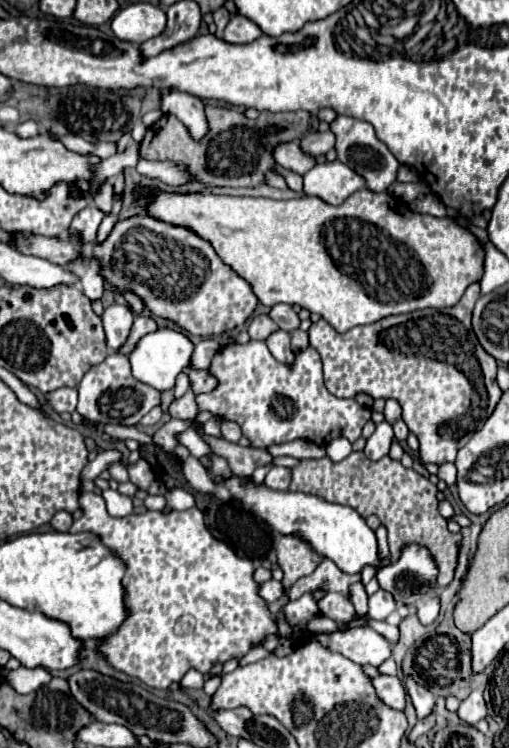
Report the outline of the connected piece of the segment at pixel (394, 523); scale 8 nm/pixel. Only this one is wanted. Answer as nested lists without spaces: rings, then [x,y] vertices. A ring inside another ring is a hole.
[[[353,451],[339,463],[333,463],[329,457],[303,459],[297,467],[293,467],[289,491],[303,491],[323,497],[329,503],[353,507],[361,517],[377,515],[381,525],[387,527],[387,541],[393,561],[399,559],[403,547],[417,543],[431,551],[431,557],[439,569],[437,585],[445,587],[453,579],[457,565],[457,541],[461,535],[449,533],[447,519],[437,511],[437,487],[417,471],[405,469],[399,461],[383,457],[369,463],[363,451]]]

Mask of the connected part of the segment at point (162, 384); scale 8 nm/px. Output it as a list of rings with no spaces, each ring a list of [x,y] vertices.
[[[157,329],[155,333],[145,335],[145,339],[141,339],[141,343],[137,343],[135,353],[129,357],[129,361],[131,361],[133,375],[139,381],[155,387],[157,391],[165,391],[165,389],[173,389],[177,373],[181,373],[185,367],[189,367],[191,353],[193,353],[193,343],[183,333],[179,333],[175,329]]]

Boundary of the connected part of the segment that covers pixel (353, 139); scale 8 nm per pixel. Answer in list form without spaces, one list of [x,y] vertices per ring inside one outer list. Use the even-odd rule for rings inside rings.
[[[337,115],[335,121],[329,125],[329,129],[335,135],[335,151],[337,151],[337,159],[345,165],[349,165],[353,171],[357,171],[359,175],[365,177],[367,187],[371,191],[387,191],[387,187],[395,181],[399,163],[393,157],[393,153],[385,147],[385,143],[381,143],[375,137],[375,131],[369,123],[361,121],[361,119],[353,119],[347,115]]]

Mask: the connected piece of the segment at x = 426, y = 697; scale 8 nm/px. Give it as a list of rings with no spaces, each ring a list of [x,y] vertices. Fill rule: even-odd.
[[[405,679],[405,687],[407,687],[407,693],[413,701],[415,711],[417,711],[417,719],[419,721],[427,719],[433,713],[433,707],[435,707],[433,693],[427,687],[421,687],[421,685],[413,683],[413,679]]]

